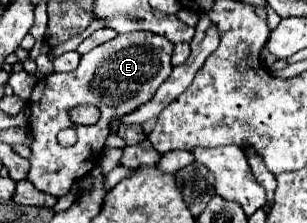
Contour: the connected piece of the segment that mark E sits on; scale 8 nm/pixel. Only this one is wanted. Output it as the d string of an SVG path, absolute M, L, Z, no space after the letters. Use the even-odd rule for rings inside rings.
M134 31L118 35L112 41L98 45L90 53L82 55L76 71L52 73L40 79L34 85L28 101L28 133L32 137L32 143L28 157L30 171L26 179L32 181L38 187L38 191L48 193L52 197L68 195L72 185L96 167L112 125L122 121L126 113L132 113L134 109L150 101L158 87L170 77L172 47L174 45L166 37L160 37L150 31ZM84 103L92 103L100 109L100 121L96 125L84 127L74 125L70 121L68 109ZM68 127L72 127L78 133L78 141L72 147L60 147L56 135L58 131Z

